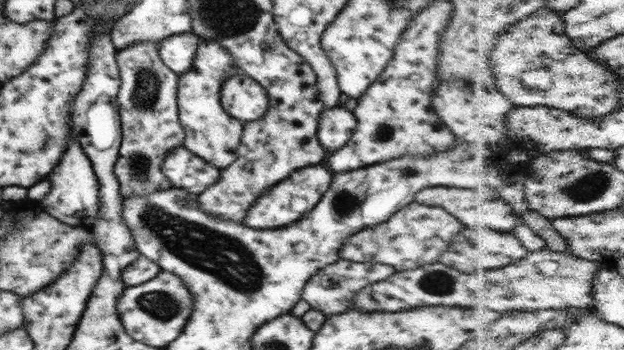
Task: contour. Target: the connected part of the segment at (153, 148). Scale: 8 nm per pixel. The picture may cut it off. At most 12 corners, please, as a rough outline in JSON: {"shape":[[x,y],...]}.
{"shape":[[160,42],[116,53],[123,197],[172,188],[180,77]]}

